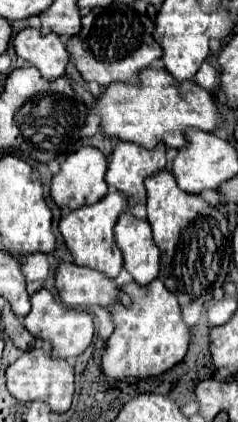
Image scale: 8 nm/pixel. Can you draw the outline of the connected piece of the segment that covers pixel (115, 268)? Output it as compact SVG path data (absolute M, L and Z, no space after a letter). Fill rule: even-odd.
M109 191L97 203L79 207L75 211L69 211L59 221L59 231L61 231L63 239L65 239L67 249L75 257L75 263L85 265L85 267L93 267L93 269L105 273L107 277L117 277L121 273L123 257L121 257L121 249L117 247L117 243L113 239L113 227L115 227L119 215L125 213L127 209L129 209L129 201L127 201L125 193Z

